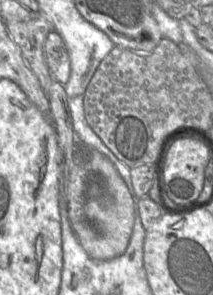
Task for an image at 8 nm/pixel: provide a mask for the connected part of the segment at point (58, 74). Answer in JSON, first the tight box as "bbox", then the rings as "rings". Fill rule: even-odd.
{"bbox":[44,30,71,85],"rings":[[[55,30],[50,31],[45,39],[44,56],[52,80],[65,85],[71,72],[70,58],[63,39]]]}

